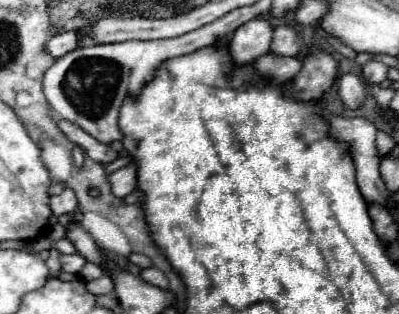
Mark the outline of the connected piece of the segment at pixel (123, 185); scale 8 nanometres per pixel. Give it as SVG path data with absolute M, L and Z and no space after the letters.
M131 163L111 175L111 187L117 197L127 197L137 187L137 163Z

